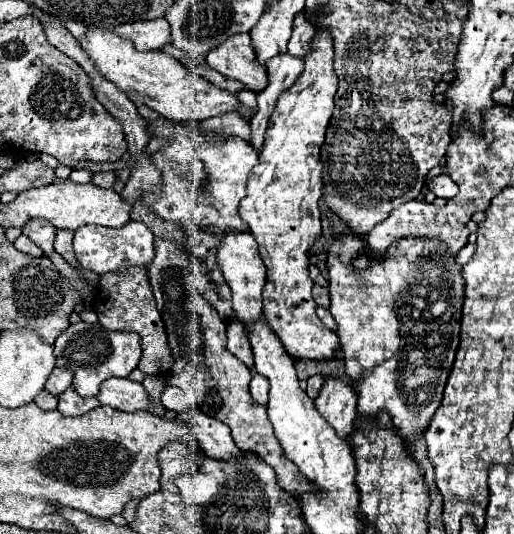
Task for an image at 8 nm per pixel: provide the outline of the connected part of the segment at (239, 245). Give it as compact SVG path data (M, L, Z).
M227 233L219 239L217 247L217 265L231 289L233 297L233 309L239 321L253 321L263 315L263 303L261 303L261 291L265 285L265 265L257 251L257 243L251 233Z

